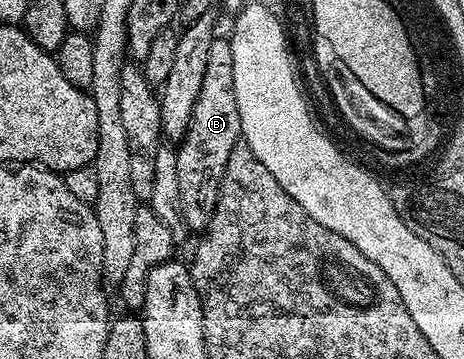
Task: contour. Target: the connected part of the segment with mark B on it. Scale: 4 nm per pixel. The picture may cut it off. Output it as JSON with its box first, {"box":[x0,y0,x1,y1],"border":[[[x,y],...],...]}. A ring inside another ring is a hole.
{"box":[176,36,242,232],"border":[[[217,36],[208,53],[207,70],[203,86],[191,112],[190,126],[185,138],[176,147],[179,160],[179,200],[183,200],[181,214],[190,231],[204,232],[215,212],[223,172],[227,168],[227,156],[231,148],[242,141],[239,104],[235,100],[235,56],[228,37]]]}

